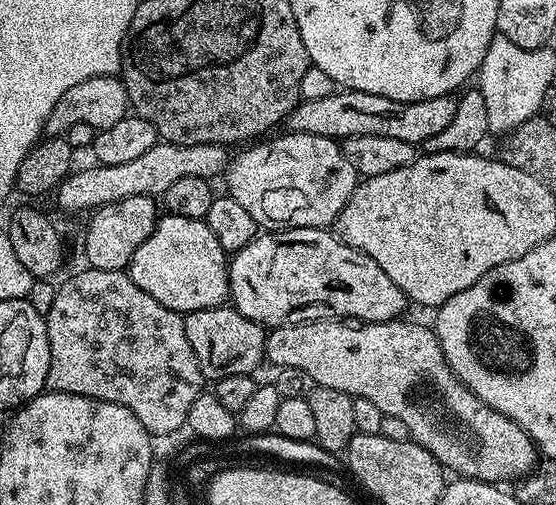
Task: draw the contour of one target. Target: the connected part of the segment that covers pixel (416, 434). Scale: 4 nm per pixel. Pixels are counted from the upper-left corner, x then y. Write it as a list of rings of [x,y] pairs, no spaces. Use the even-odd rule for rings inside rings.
[[[398,317],[389,319],[385,323],[362,322],[360,325],[354,325],[352,322],[338,321],[336,319],[312,319],[306,323],[292,323],[282,327],[274,327],[265,336],[265,359],[268,362],[273,362],[274,368],[277,369],[283,367],[303,369],[303,373],[307,373],[307,377],[311,377],[311,381],[316,386],[326,387],[327,389],[339,389],[339,393],[347,393],[353,396],[354,399],[366,399],[373,402],[385,416],[399,417],[399,421],[404,421],[407,424],[409,439],[423,449],[427,449],[427,453],[434,455],[442,467],[450,472],[457,471],[453,473],[456,473],[458,476],[466,479],[478,479],[484,483],[505,485],[508,484],[508,479],[516,481],[530,474],[538,466],[536,463],[537,459],[539,460],[539,452],[537,446],[531,441],[529,434],[519,425],[515,425],[515,421],[503,417],[503,413],[499,413],[495,409],[491,409],[483,401],[479,401],[479,397],[475,397],[475,393],[471,393],[471,389],[467,389],[467,385],[463,385],[459,381],[459,377],[445,360],[441,343],[437,339],[437,332],[432,326],[424,327],[421,323],[404,323],[405,321],[404,318]]]

